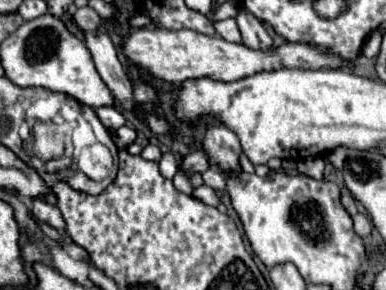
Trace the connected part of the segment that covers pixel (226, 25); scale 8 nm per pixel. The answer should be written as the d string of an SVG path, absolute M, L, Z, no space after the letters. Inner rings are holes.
M227 18L227 20L219 20L219 22L213 22L217 34L229 42L235 42L235 44L243 44L241 40L241 32L237 28L237 22L235 18Z

